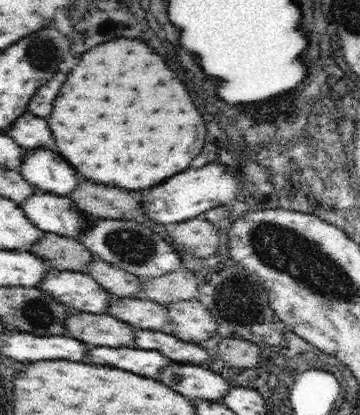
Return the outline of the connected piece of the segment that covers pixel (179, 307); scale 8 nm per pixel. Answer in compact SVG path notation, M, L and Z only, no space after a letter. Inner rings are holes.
M196 297L173 301L167 310L170 319L168 331L183 341L201 345L217 331L217 322Z

